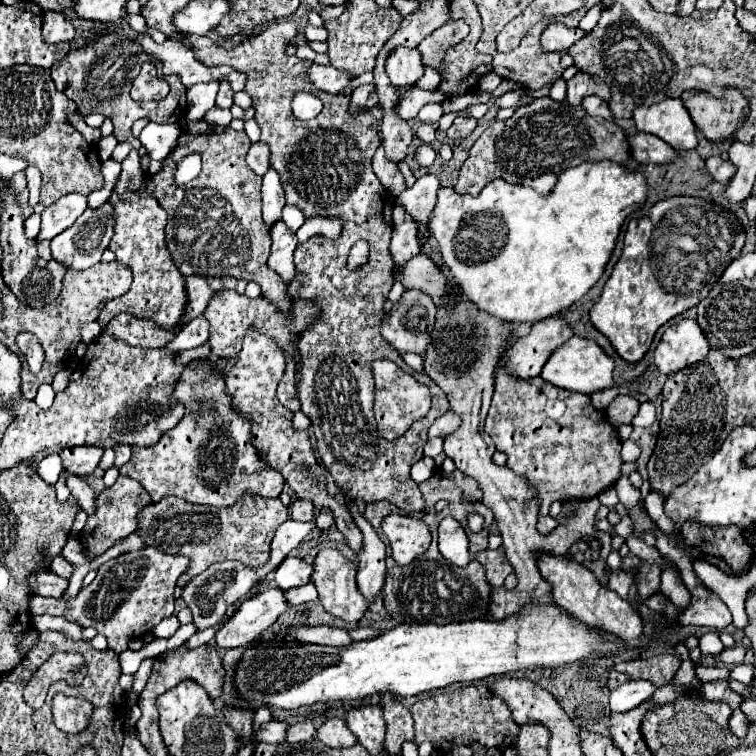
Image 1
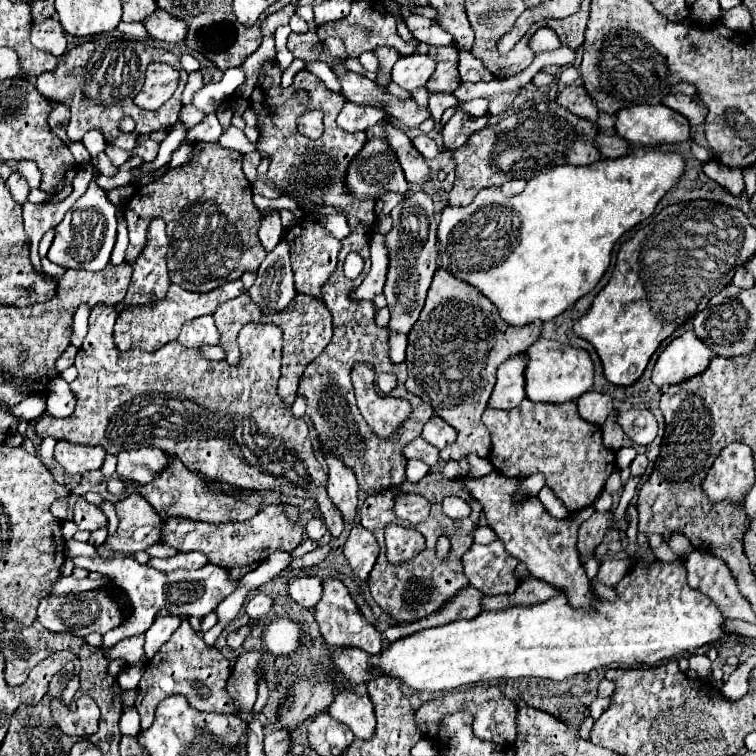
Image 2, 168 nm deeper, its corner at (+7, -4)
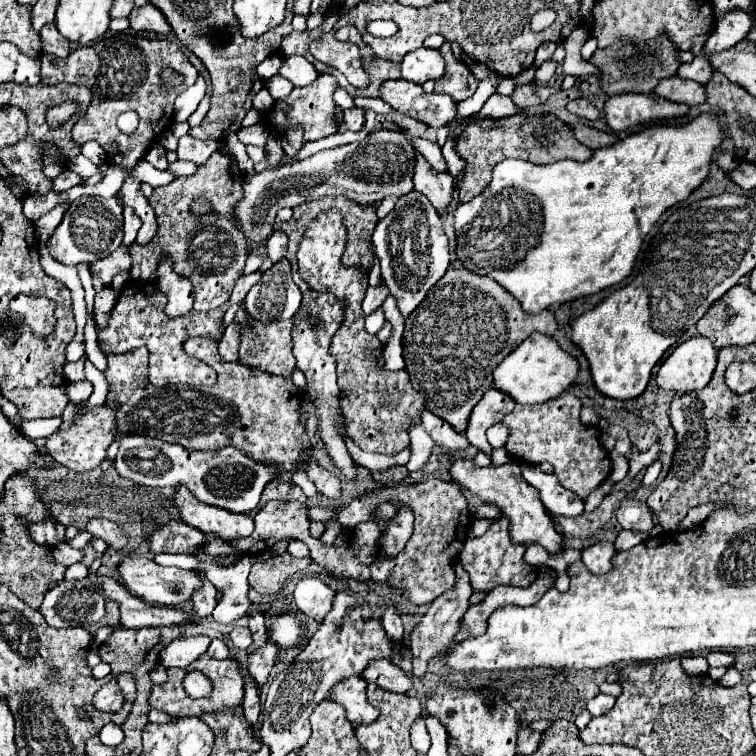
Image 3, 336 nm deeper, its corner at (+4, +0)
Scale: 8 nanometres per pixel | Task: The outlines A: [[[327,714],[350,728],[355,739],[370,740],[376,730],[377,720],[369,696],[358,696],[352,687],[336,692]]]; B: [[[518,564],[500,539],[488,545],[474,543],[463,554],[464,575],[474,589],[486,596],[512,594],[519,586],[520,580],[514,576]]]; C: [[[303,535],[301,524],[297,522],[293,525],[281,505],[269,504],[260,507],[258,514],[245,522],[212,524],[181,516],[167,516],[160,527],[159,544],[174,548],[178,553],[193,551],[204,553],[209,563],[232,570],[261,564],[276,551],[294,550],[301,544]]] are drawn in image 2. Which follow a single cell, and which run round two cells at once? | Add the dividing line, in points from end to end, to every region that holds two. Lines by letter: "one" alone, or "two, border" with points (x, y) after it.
A: one
B: one
C: one

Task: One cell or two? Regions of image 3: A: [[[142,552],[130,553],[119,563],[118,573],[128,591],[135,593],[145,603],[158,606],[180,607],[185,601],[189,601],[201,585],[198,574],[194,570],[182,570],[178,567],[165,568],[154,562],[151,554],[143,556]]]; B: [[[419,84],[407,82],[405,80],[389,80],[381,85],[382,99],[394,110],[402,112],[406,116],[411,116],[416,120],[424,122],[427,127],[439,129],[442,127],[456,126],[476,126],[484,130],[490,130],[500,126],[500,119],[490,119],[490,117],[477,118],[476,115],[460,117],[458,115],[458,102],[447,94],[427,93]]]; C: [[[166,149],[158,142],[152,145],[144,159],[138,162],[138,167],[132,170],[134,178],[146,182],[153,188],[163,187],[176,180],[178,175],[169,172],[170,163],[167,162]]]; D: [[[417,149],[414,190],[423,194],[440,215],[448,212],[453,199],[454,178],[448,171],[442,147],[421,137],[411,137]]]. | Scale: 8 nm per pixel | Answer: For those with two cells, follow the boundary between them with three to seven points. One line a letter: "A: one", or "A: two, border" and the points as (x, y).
A: one
B: one
C: two, border (143, 159), (158, 169), (167, 170)
D: two, border (417, 153), (436, 170), (447, 171)

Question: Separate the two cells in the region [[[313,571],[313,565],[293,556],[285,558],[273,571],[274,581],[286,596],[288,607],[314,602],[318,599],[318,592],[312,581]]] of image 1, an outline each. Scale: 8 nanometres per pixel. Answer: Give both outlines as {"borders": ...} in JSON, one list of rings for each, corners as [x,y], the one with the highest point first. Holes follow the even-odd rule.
{"borders":[[[[288,556],[273,571],[274,581],[282,591],[297,588],[312,581],[313,571],[313,565],[307,564],[307,562],[298,557]]],[[[313,581],[308,582],[308,584],[303,584],[297,588],[285,590],[283,591],[283,595],[286,596],[288,607],[314,602],[315,599],[318,599],[318,592]]]]}

